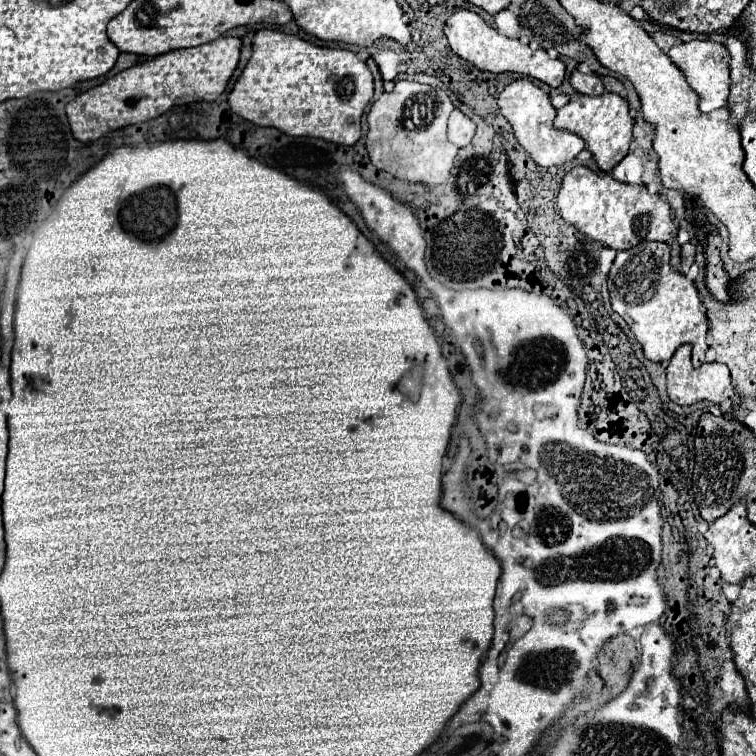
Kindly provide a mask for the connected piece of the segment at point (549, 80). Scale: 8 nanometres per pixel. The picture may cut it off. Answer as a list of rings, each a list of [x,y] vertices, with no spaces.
[[[459,10],[453,16],[449,16],[449,20],[445,22],[445,36],[449,40],[451,50],[461,56],[463,60],[475,64],[481,70],[489,70],[493,74],[499,72],[517,72],[517,74],[525,74],[531,76],[535,80],[541,80],[553,88],[561,86],[563,78],[565,78],[565,64],[561,60],[551,60],[547,56],[545,50],[531,50],[529,46],[521,44],[515,38],[507,38],[501,36],[493,26],[489,26],[479,14],[475,14],[473,10]]]

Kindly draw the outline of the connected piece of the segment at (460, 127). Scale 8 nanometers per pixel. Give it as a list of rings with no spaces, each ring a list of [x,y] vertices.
[[[455,108],[449,116],[449,132],[447,134],[453,144],[463,148],[471,142],[473,134],[475,134],[475,122],[469,116],[465,116],[461,110]]]

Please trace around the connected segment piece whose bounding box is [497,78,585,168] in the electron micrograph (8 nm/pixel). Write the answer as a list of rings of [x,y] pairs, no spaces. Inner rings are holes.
[[[519,78],[519,80],[513,80],[511,84],[507,84],[505,90],[499,94],[497,104],[499,104],[501,114],[513,126],[517,142],[531,154],[531,158],[539,166],[549,168],[549,166],[565,164],[565,162],[573,160],[585,148],[585,142],[577,134],[573,134],[569,130],[557,130],[553,126],[555,108],[551,106],[551,98],[529,78]]]

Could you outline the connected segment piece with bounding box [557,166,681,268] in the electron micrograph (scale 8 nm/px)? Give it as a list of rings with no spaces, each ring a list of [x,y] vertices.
[[[575,166],[563,178],[563,186],[557,196],[557,206],[559,206],[559,212],[565,222],[575,224],[575,228],[579,228],[581,232],[587,232],[587,236],[591,236],[593,240],[599,240],[605,246],[615,248],[615,250],[627,250],[643,240],[667,242],[671,246],[671,266],[673,268],[681,266],[681,246],[677,242],[677,224],[673,222],[671,206],[667,202],[663,202],[659,194],[649,194],[643,184],[619,182],[611,174],[597,174],[597,172],[589,170],[587,166]]]

